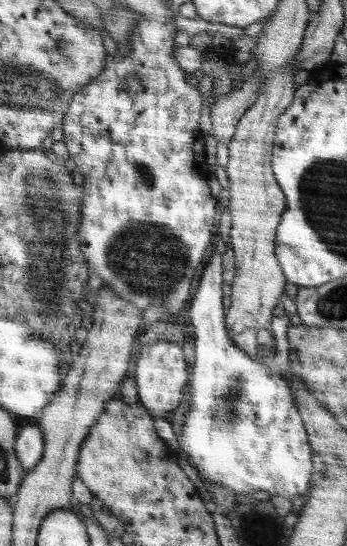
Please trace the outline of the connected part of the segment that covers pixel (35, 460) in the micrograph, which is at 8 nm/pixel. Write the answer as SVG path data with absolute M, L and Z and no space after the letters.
M37 418L31 419L30 424L21 428L16 448L24 469L27 469L27 472L33 471L38 466L44 450L43 434Z

